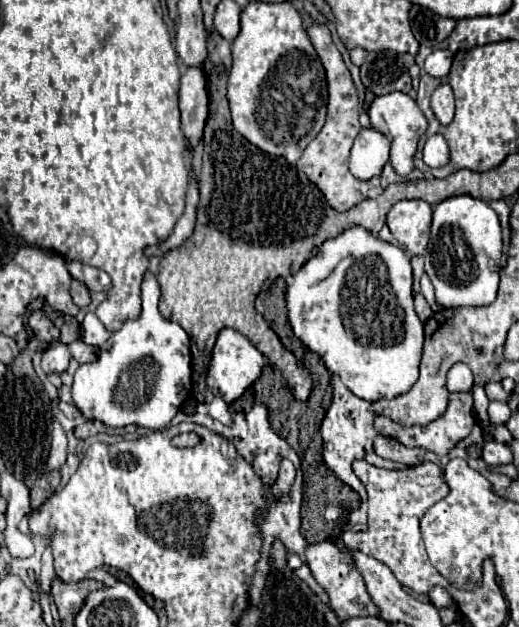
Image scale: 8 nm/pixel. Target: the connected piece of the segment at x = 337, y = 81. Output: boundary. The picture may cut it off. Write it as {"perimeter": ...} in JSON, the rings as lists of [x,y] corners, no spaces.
{"perimeter":[[[309,23],[307,25],[307,35],[327,71],[327,85],[329,85],[329,105],[327,105],[327,123],[323,125],[321,133],[307,145],[307,149],[303,151],[301,159],[297,161],[297,167],[321,189],[321,193],[325,195],[327,203],[335,209],[335,211],[347,211],[353,205],[361,203],[363,199],[367,199],[369,189],[379,185],[379,177],[373,177],[369,181],[361,181],[355,179],[349,171],[349,151],[351,145],[355,141],[355,137],[361,131],[359,125],[359,113],[357,113],[357,87],[351,79],[349,69],[343,63],[341,53],[337,51],[337,47],[331,41],[331,33],[327,29],[327,25],[323,23]]]}

